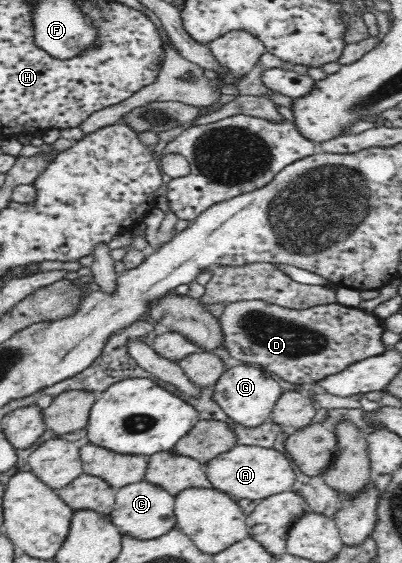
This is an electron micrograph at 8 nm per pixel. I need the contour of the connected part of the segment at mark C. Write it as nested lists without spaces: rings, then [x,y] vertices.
[[[146,480],[127,484],[127,486],[117,489],[115,500],[115,508],[109,517],[122,535],[126,534],[126,536],[132,536],[139,540],[151,540],[151,538],[159,538],[159,536],[167,534],[177,524],[174,496],[164,488]]]

